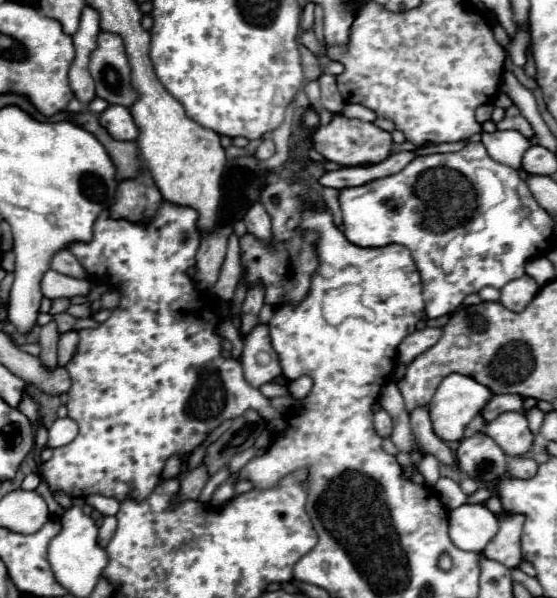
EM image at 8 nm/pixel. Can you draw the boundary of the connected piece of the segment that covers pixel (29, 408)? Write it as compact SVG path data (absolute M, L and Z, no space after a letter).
M26 393L24 395L24 403L20 403L20 407L18 407L20 411L24 411L24 415L28 415L28 419L30 421L36 421L38 419L38 411L40 411L40 405Z

